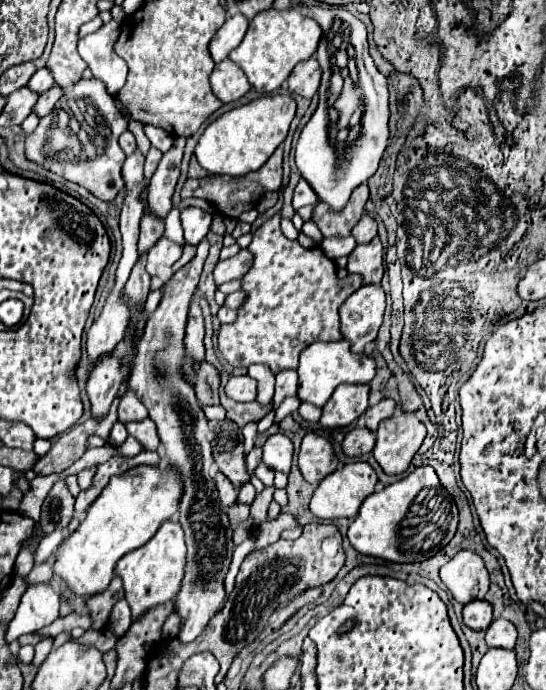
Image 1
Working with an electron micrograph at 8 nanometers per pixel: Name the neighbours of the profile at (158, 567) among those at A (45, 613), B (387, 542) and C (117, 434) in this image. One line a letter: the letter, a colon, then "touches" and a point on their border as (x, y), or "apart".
A: apart
B: apart
C: apart

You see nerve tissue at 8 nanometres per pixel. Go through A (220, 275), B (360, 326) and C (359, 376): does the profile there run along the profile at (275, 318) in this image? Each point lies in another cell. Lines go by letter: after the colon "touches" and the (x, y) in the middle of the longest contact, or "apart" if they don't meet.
A: touches (251, 263)
B: touches (340, 306)
C: touches (313, 343)

